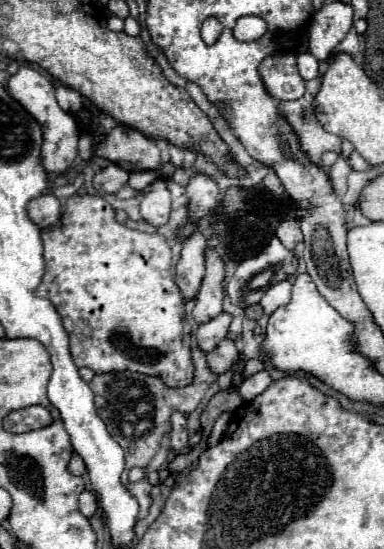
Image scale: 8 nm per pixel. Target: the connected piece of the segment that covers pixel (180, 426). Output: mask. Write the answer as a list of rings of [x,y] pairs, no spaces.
[[[175,411],[171,415],[171,449],[175,449],[177,453],[189,451],[189,447],[187,447],[187,423],[185,423],[185,415],[179,411]]]

